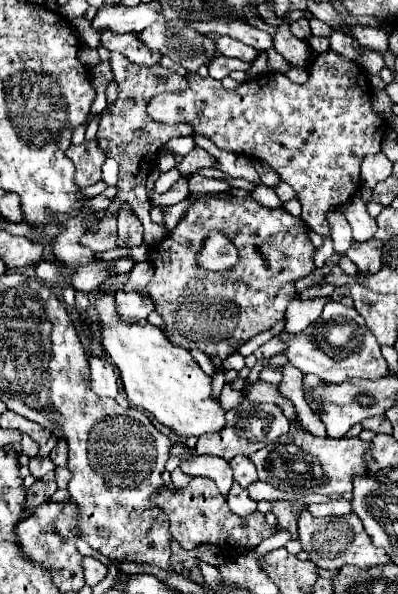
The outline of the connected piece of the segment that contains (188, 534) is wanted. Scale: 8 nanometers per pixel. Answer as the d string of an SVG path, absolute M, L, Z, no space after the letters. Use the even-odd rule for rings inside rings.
M196 477L182 490L176 486L160 486L156 494L152 494L152 500L170 520L170 532L174 540L184 548L192 550L200 544L212 544L226 559L232 559L252 552L264 538L270 538L276 534L276 526L270 526L264 518L264 514L254 512L248 518L238 518L228 510L228 504L223 494L220 493L215 483L209 478ZM192 486L192 488L190 488Z

